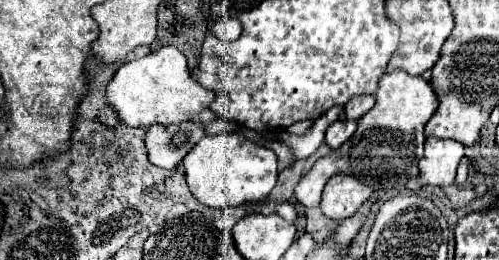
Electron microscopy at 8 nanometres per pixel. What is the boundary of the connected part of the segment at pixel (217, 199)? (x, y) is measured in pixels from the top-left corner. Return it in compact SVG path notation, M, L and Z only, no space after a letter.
M240 133L202 137L198 145L184 157L182 163L186 167L186 181L192 195L202 205L216 209L238 207L242 203L254 203L268 197L278 177L274 151L246 139Z

